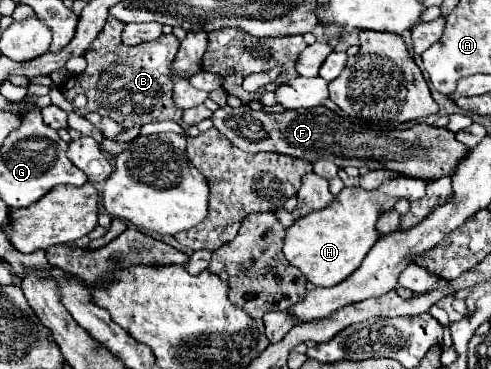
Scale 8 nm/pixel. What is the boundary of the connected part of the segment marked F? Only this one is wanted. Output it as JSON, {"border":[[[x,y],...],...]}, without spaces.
{"border":[[[315,107],[307,111],[285,111],[285,113],[241,113],[233,109],[233,127],[217,127],[235,147],[247,153],[271,151],[283,153],[307,161],[327,159],[339,167],[369,167],[369,169],[391,169],[415,179],[439,179],[453,175],[459,163],[467,157],[469,149],[455,139],[449,129],[431,127],[417,123],[403,131],[373,131],[353,125],[351,121],[335,115],[327,107]]]}

